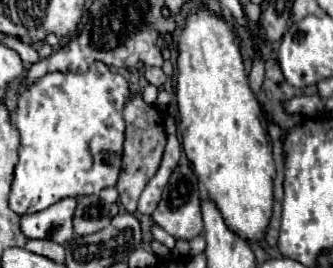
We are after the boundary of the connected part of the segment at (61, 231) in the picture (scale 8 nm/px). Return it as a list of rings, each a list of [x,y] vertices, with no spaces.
[[[64,198],[50,206],[50,210],[42,210],[38,214],[26,214],[20,220],[20,228],[26,238],[46,238],[58,244],[68,244],[72,240],[74,228],[72,218],[76,212],[78,198]]]

